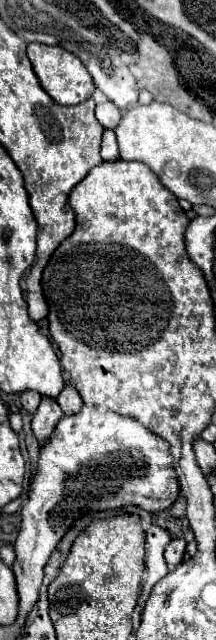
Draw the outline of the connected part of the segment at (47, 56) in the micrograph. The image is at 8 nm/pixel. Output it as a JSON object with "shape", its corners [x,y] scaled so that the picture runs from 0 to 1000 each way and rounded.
{"shape":[[[139,67],[130,70],[130,89],[148,95],[157,114],[185,123],[185,133],[204,136],[204,142],[278,164],[361,164],[398,155],[426,152],[435,145],[435,130],[417,114],[398,111],[389,98],[324,80],[287,77],[287,73],[231,73],[204,67]]]}

